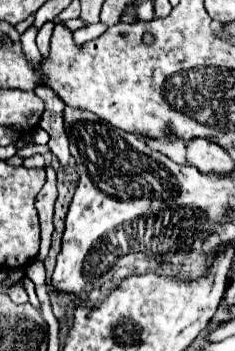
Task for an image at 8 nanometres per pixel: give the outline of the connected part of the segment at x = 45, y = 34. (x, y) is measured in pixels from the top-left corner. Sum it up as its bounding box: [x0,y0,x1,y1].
[37,23,53,57]

